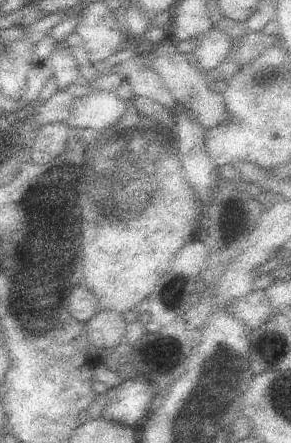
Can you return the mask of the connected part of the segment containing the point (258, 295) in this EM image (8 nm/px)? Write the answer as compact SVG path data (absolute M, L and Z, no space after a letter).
M256 289L255 293L247 297L238 297L231 301L229 305L229 315L241 319L248 323L252 330L259 329L264 323L267 323L273 315L273 305L265 289Z

